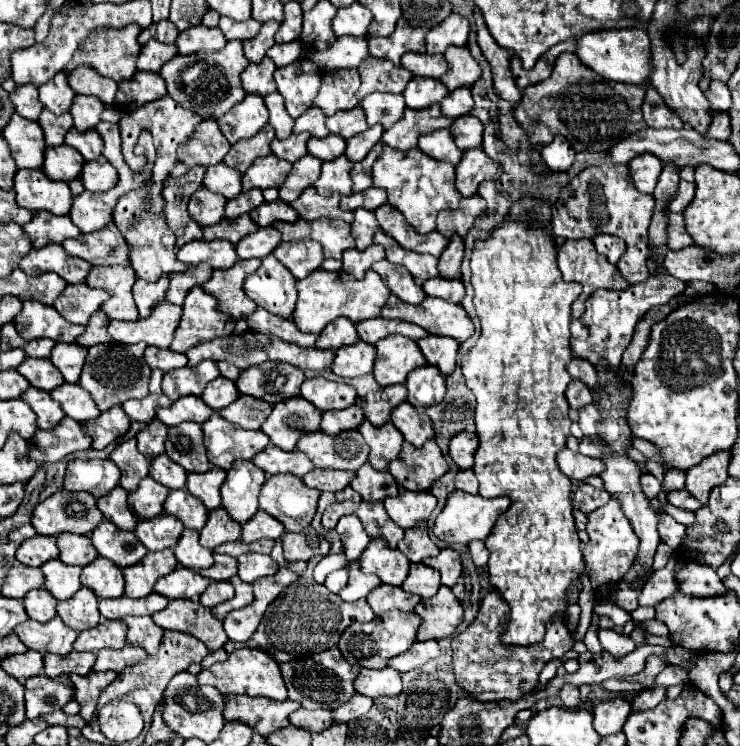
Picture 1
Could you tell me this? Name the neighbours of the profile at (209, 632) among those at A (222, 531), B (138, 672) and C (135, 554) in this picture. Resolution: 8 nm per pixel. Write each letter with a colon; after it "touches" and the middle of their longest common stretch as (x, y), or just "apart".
A: apart
B: touches (186, 633)
C: apart

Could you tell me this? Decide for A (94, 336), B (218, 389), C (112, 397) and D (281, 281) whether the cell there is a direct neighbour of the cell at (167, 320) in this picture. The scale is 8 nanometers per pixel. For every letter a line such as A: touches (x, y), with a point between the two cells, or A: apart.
A: touches (108, 332)
B: apart
C: touches (131, 343)
D: apart

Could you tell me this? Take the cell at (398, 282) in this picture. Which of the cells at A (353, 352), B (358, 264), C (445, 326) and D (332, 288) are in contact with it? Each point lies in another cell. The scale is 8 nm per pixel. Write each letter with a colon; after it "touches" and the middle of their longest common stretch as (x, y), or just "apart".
A: apart
B: touches (376, 261)
C: touches (406, 302)
D: touches (382, 279)

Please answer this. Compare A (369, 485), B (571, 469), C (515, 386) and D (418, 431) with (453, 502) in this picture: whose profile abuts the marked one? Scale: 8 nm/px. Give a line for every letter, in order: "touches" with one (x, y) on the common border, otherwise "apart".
A: apart
B: apart
C: touches (500, 514)
D: apart

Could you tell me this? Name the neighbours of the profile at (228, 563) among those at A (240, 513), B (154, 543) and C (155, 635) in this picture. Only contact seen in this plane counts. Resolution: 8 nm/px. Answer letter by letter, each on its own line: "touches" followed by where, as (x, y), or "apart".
A: apart
B: apart
C: apart

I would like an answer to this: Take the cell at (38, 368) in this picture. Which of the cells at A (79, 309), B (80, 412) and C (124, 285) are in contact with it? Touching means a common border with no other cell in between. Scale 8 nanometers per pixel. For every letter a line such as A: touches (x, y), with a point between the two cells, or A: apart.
A: apart
B: touches (56, 387)
C: apart

